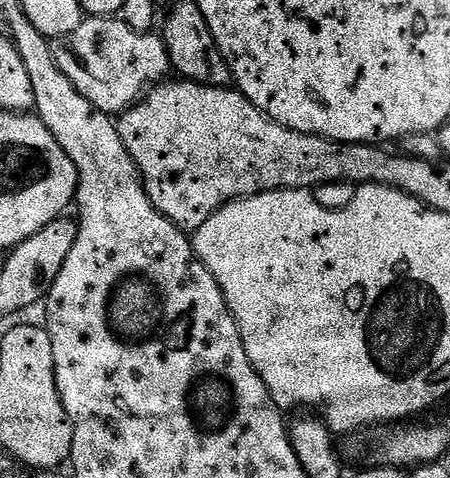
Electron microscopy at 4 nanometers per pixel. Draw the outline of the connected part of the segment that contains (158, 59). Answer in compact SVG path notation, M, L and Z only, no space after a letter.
M112 16L82 19L73 33L53 44L53 61L91 106L110 114L126 112L142 99L146 89L162 83L171 72L165 41L160 35L136 32Z

